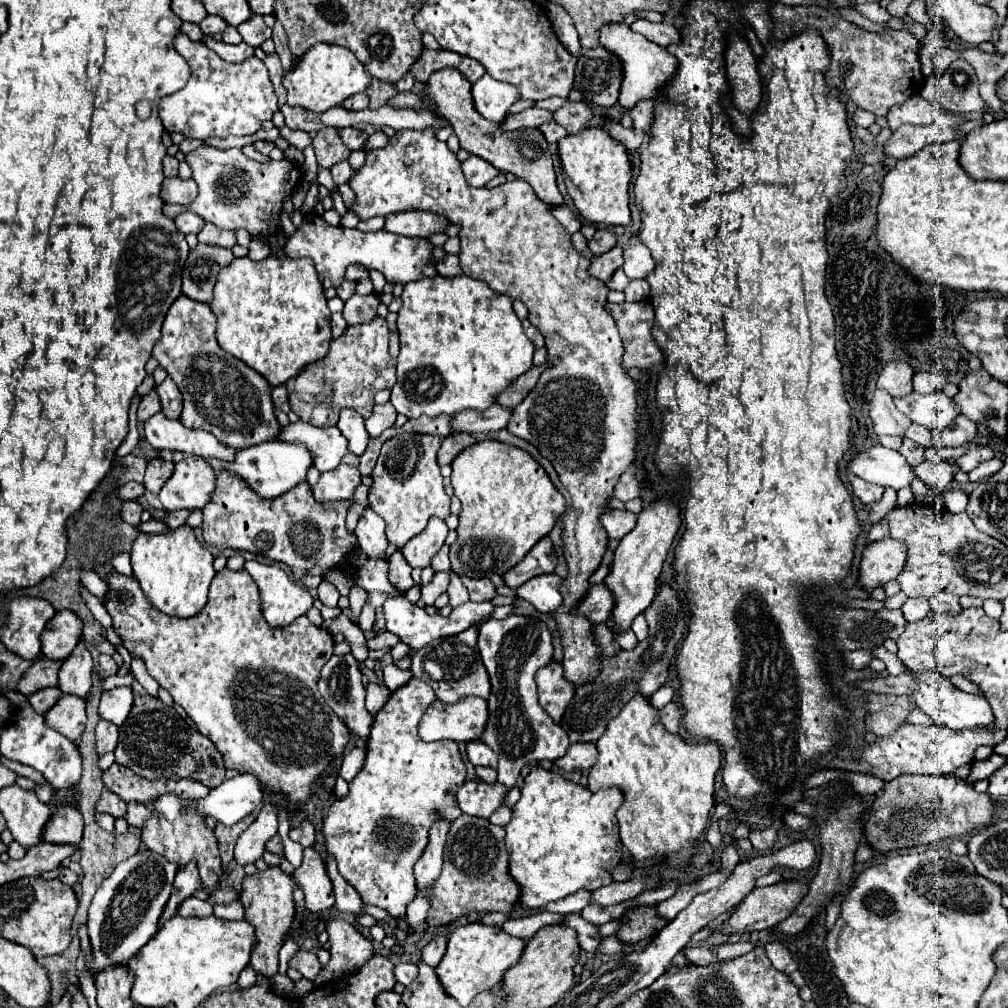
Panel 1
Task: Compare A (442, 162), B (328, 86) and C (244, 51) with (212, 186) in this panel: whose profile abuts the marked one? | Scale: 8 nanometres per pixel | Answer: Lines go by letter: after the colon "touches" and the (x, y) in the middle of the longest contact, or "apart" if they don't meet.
A: apart
B: apart
C: apart

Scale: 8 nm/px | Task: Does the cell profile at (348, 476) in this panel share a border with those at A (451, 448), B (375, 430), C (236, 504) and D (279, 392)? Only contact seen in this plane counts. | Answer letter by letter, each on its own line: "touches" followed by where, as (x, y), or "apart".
A: apart
B: apart
C: touches (328, 501)
D: apart

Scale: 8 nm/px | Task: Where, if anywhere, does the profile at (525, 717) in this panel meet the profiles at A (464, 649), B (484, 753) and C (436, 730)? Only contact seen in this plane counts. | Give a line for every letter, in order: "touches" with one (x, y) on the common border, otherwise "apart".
A: touches (483, 663)
B: touches (493, 751)
C: touches (488, 718)

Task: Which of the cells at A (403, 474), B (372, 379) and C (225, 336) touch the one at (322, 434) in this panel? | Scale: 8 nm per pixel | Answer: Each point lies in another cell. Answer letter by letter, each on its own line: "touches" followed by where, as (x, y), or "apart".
A: apart
B: touches (316, 425)
C: apart

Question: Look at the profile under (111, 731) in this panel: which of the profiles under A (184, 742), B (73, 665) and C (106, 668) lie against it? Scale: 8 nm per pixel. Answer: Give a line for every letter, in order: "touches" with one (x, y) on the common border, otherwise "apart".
A: touches (118, 738)
B: apart
C: apart

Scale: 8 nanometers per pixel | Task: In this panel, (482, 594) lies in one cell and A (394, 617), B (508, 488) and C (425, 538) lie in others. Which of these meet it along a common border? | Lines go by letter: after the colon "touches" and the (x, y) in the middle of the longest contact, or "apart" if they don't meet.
A: touches (479, 602)
B: touches (475, 578)
C: apart

